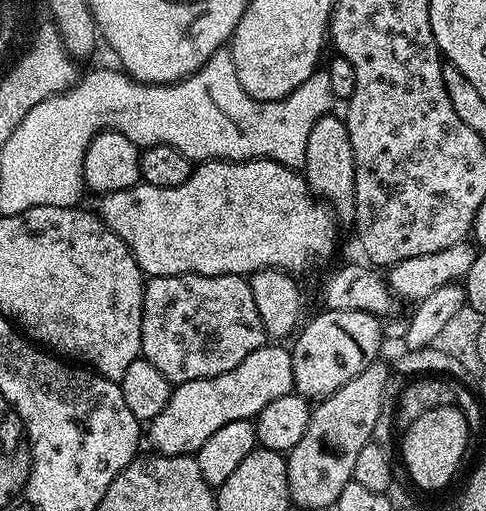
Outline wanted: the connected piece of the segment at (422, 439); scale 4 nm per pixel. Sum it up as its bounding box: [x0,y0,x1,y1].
[400,405,468,490]

